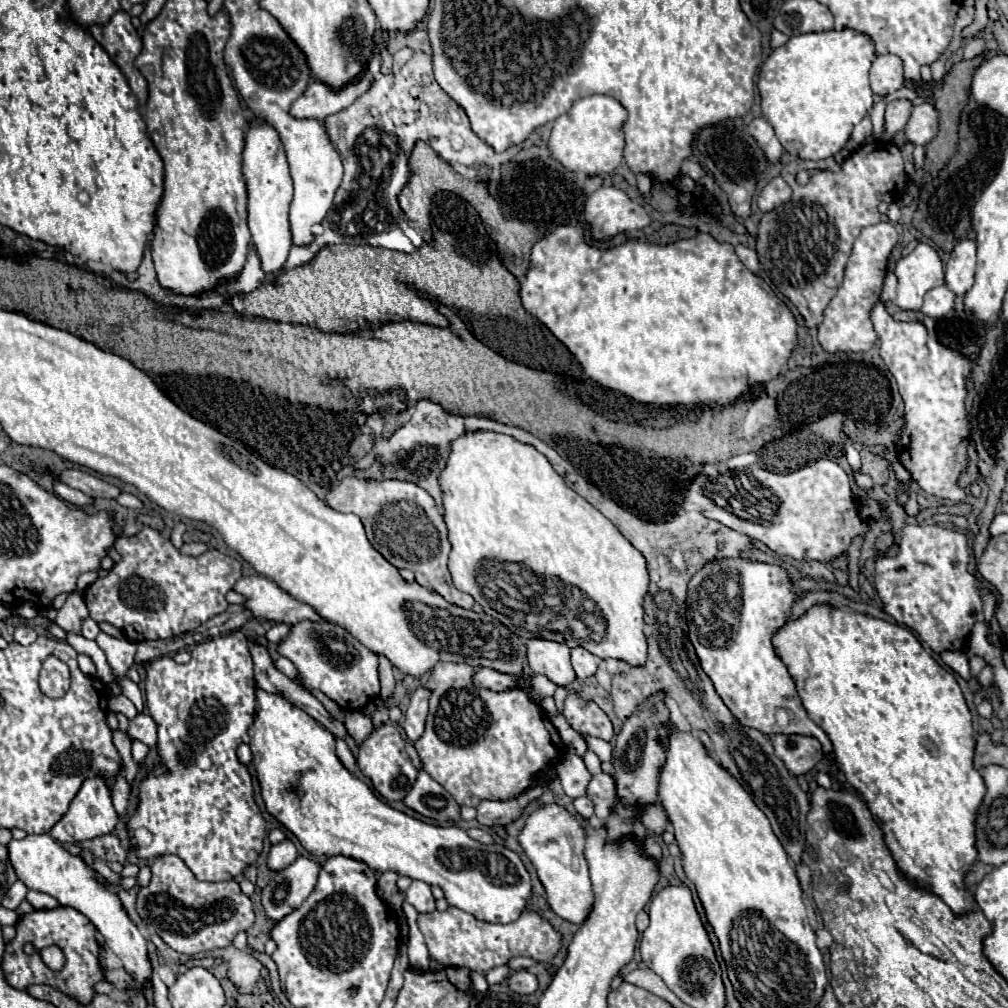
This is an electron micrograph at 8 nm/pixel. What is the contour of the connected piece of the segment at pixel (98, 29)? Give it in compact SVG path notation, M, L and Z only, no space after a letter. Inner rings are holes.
M116 12L106 26L92 26L88 34L108 52L108 56L116 62L116 66L126 76L132 92L138 98L138 104L144 108L148 98L148 84L144 76L134 66L136 56L142 50L142 40L136 28L130 22L128 12Z

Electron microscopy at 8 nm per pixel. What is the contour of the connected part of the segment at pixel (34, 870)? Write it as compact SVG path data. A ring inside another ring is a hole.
M32 834L22 840L8 842L8 858L16 870L16 876L30 888L38 892L46 892L54 896L62 906L72 906L96 926L96 930L104 936L106 946L122 960L124 970L140 982L144 988L152 988L152 964L148 942L142 932L132 924L128 914L124 912L118 896L110 892L100 880L98 874L84 864L80 856L70 856L60 842L56 842L50 834Z

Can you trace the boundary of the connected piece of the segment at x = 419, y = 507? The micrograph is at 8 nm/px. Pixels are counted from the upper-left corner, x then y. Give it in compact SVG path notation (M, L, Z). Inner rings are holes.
M348 476L340 480L336 486L332 486L326 504L338 512L356 514L362 520L366 528L366 536L372 542L372 546L380 554L384 554L384 558L396 568L412 570L418 584L438 592L450 604L472 608L474 598L470 594L456 590L452 584L446 566L450 554L448 530L442 520L440 508L436 506L434 498L426 490L422 490L412 482L402 482L402 480L370 482L370 480L358 480L354 476Z

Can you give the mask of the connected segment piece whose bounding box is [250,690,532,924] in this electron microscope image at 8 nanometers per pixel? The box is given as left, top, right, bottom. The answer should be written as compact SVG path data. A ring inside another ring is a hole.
M256 690L256 716L250 728L252 764L260 780L262 798L268 814L272 814L284 828L288 828L312 856L348 856L364 862L374 872L398 872L412 880L422 880L430 886L440 886L448 906L470 912L478 920L508 924L518 920L532 900L530 874L520 856L504 844L480 844L472 840L466 830L456 826L434 826L384 804L374 792L356 776L352 776L338 760L334 750L336 738L320 726L304 710L292 706L282 696Z

